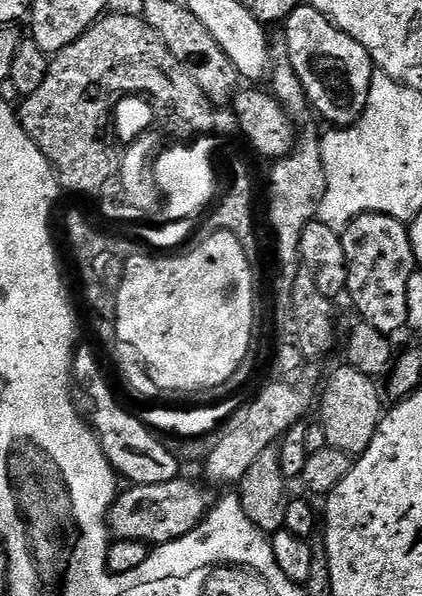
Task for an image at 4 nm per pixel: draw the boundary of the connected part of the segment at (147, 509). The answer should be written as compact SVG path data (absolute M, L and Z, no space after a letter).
M178 477L171 481L163 481L159 485L147 485L146 487L130 486L130 491L122 490L113 500L113 506L109 509L109 529L117 539L130 539L133 542L143 542L148 545L160 545L169 543L174 537L185 535L191 529L198 527L207 514L207 502L205 503L205 491L197 483L192 483L186 477Z

